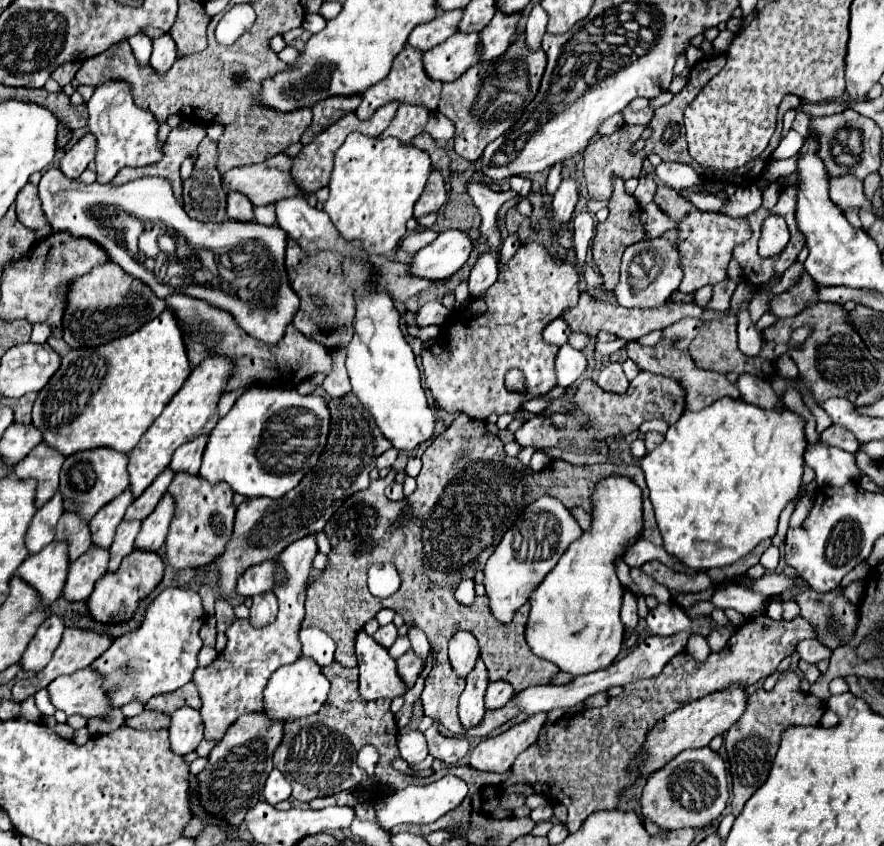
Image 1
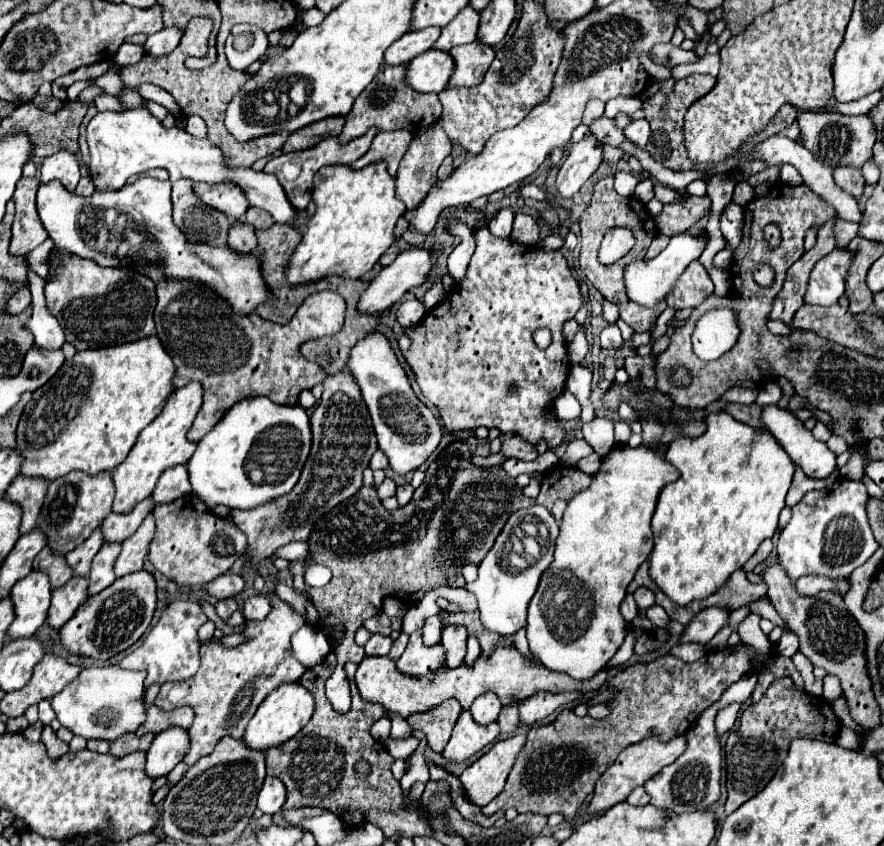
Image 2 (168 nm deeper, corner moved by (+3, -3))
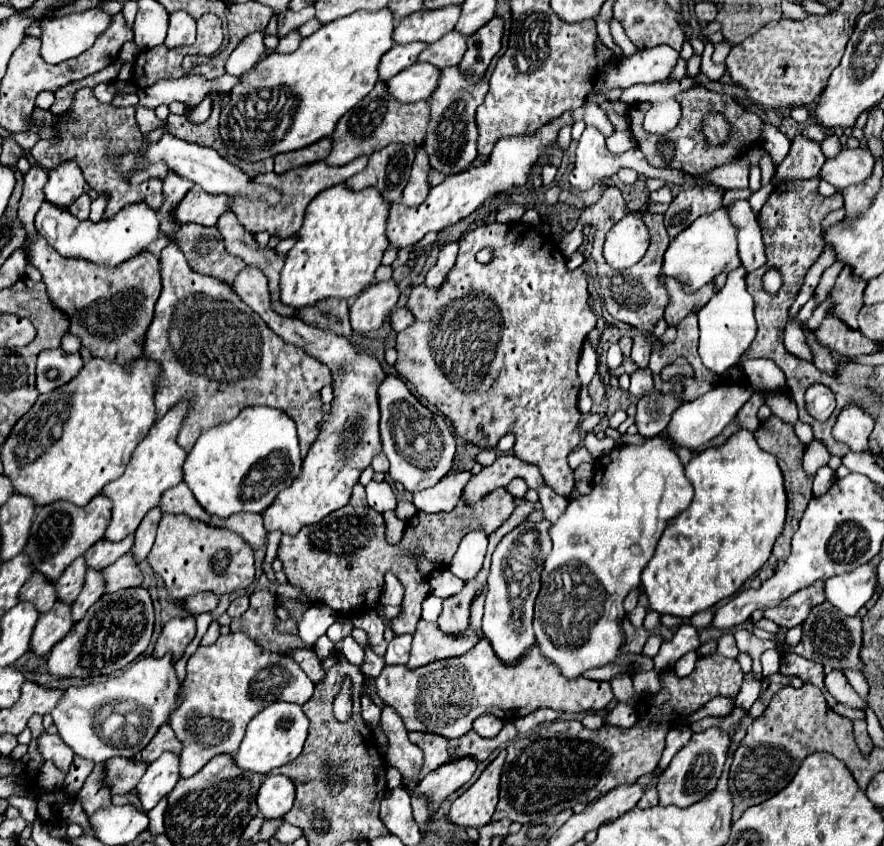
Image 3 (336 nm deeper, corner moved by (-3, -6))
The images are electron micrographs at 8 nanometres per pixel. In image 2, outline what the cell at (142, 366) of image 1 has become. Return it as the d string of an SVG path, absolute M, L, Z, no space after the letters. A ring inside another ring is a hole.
M157 335L145 337L141 341L77 351L71 361L65 361L63 367L33 393L33 399L27 403L19 427L17 427L17 451L23 455L21 473L37 475L49 481L81 469L87 473L111 471L131 451L139 433L161 413L169 395L175 391L175 365L169 353L163 349Z

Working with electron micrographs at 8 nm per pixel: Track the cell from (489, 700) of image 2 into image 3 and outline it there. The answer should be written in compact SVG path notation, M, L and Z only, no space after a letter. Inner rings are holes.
M481 716L479 720L475 720L473 730L481 736L481 738L495 738L503 728L501 720L495 720L495 716Z

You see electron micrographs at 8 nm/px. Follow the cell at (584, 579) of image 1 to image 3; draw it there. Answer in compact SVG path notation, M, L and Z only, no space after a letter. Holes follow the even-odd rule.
M655 436L643 444L625 444L613 448L595 462L593 490L587 496L569 500L567 510L549 528L553 550L547 554L541 572L541 592L535 600L533 630L537 646L543 654L561 668L563 676L577 678L587 668L599 668L611 660L639 660L643 670L653 670L653 660L643 654L621 654L623 628L611 614L613 602L623 602L631 588L639 586L641 572L655 554L657 542L669 520L679 516L693 500L693 486L685 476L685 468L673 448L669 436Z

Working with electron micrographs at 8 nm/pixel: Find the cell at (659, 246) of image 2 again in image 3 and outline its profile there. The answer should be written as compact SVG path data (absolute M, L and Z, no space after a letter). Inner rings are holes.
M665 276L665 286L671 294L671 302L665 310L665 322L669 326L677 326L685 316L689 316L693 312L699 312L715 296L713 284L707 284L707 288L701 288L699 292L685 294L683 286L679 286L677 280Z

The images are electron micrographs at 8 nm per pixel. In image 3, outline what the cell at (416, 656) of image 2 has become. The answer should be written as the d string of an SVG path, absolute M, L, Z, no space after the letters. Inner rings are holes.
M419 620L417 630L413 634L413 644L411 644L411 658L407 662L409 668L417 668L441 658L453 658L469 652L479 640L483 638L483 632L473 630L471 626L467 628L465 634L445 634L439 630L439 626L433 622Z

